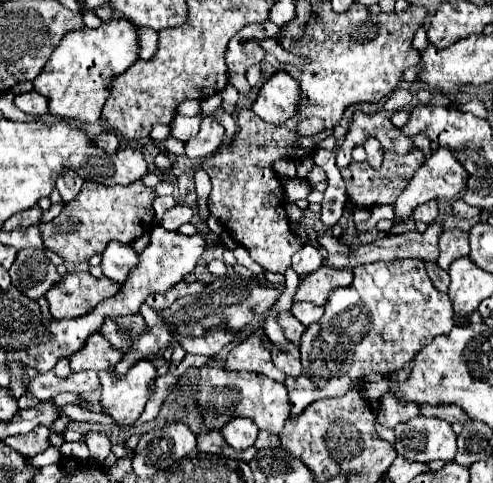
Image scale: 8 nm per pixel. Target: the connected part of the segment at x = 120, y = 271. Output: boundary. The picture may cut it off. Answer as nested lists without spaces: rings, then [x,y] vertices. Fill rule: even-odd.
[[[111,241],[101,257],[103,275],[119,283],[125,281],[129,269],[137,263],[137,253],[129,245],[121,245],[119,241]]]

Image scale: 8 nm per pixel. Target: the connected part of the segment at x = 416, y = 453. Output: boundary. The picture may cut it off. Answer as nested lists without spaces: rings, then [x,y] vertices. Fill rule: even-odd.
[[[415,417],[395,427],[395,451],[409,461],[453,461],[457,441],[451,425],[437,417]]]

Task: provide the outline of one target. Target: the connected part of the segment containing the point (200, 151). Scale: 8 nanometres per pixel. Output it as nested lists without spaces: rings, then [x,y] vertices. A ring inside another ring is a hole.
[[[205,117],[203,123],[201,123],[199,135],[191,137],[185,143],[185,155],[189,159],[209,157],[211,153],[215,153],[223,145],[223,135],[225,135],[223,125],[213,117]]]

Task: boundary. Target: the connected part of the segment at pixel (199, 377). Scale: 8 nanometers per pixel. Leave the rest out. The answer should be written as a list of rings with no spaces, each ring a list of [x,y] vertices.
[[[193,367],[183,375],[181,387],[183,385],[185,391],[187,389],[193,391],[193,397],[203,407],[205,429],[219,431],[221,425],[225,425],[225,421],[229,421],[231,417],[249,417],[255,421],[259,429],[265,429],[269,433],[279,433],[291,415],[291,401],[285,385],[261,373],[229,373],[227,369]]]

